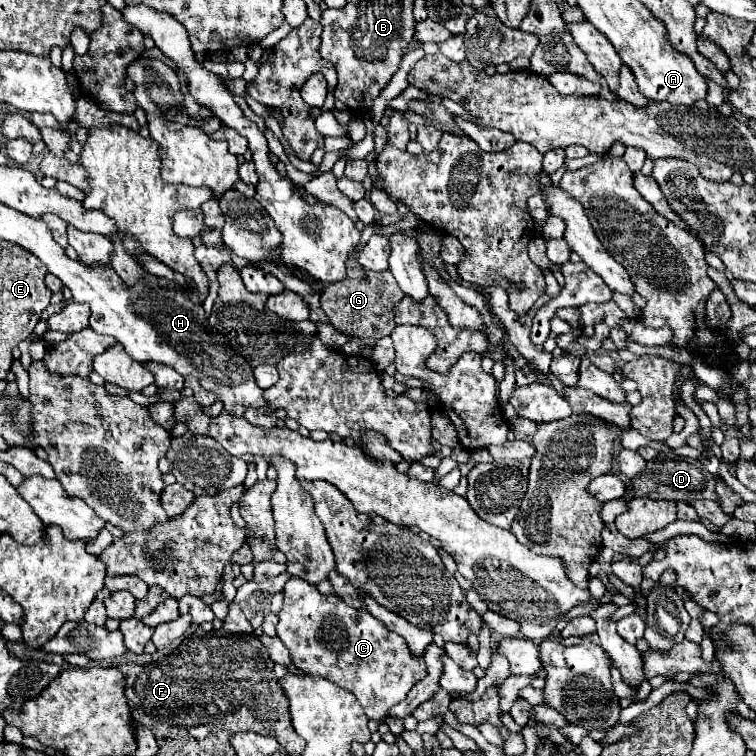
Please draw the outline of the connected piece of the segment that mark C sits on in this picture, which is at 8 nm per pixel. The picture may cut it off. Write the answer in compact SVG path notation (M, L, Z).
M291 577L285 583L283 595L285 595L285 599L283 599L283 609L279 613L277 637L289 649L291 663L303 675L319 675L319 677L325 677L325 679L337 683L339 687L351 691L359 699L359 703L369 719L383 721L387 717L389 709L393 705L397 705L399 701L403 701L405 695L409 693L409 689L425 677L425 661L423 659L417 661L411 655L407 641L401 635L385 629L385 625L381 625L381 621L377 621L365 609L363 611L353 609L345 601L341 601L337 595L321 595L315 585L295 579L295 577Z

